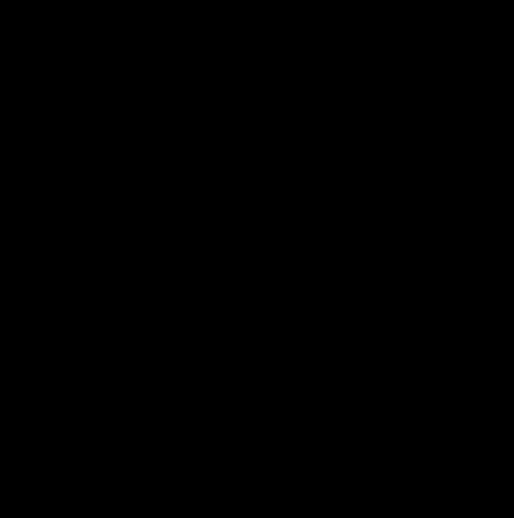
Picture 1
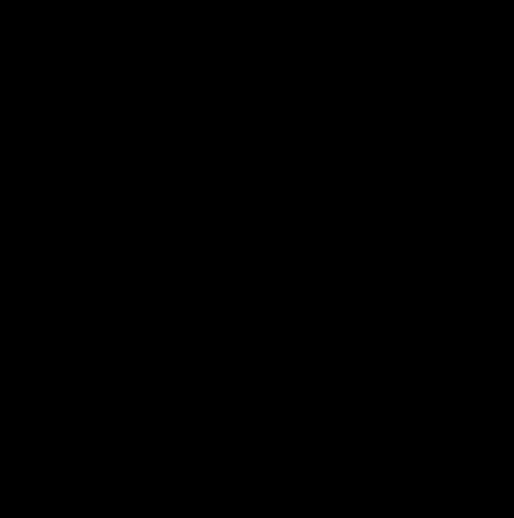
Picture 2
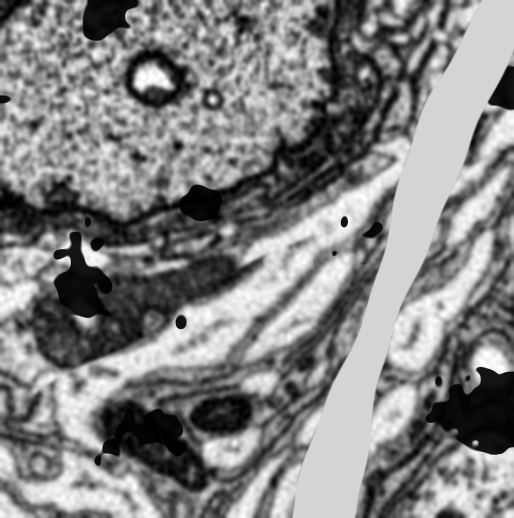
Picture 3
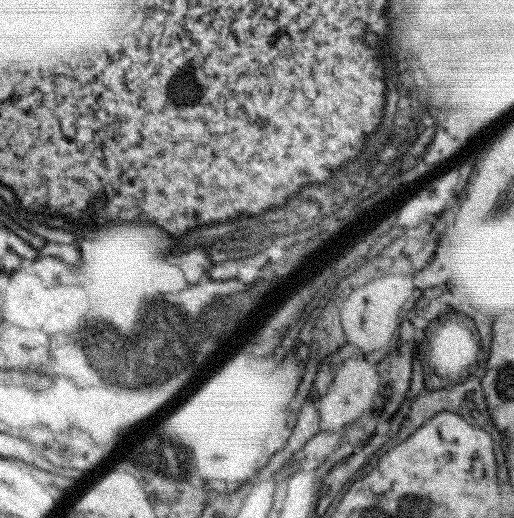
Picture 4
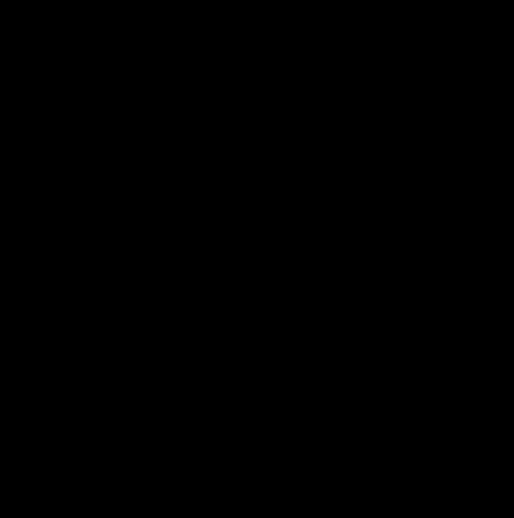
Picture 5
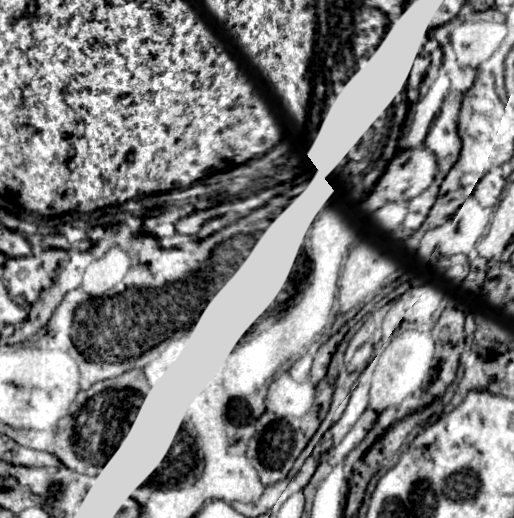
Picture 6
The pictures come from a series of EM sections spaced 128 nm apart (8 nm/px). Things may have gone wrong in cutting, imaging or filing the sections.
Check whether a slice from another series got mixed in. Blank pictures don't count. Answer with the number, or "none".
none

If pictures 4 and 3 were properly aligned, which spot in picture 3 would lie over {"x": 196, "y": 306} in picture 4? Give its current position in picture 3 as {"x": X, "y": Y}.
{"x": 148, "y": 287}

